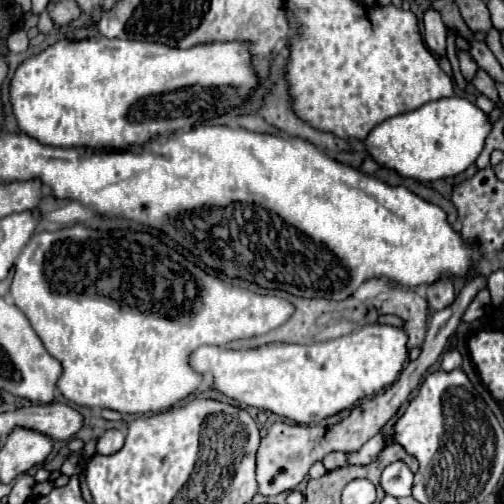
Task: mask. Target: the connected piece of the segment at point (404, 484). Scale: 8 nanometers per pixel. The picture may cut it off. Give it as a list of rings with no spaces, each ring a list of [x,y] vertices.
[[[393,462],[389,464],[383,474],[381,474],[381,488],[389,496],[411,496],[411,484],[413,484],[413,474],[403,462]]]

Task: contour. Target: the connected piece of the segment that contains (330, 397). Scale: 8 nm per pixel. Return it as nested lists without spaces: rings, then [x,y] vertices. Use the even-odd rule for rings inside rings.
[[[379,322],[325,342],[271,342],[243,350],[201,346],[189,356],[191,368],[209,378],[211,388],[245,406],[269,410],[297,424],[319,422],[351,408],[357,400],[391,386],[399,378],[405,362],[405,328]]]

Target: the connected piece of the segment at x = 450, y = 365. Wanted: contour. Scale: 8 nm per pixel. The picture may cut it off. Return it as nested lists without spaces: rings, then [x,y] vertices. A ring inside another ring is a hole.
[[[449,350],[449,352],[445,352],[445,356],[443,356],[443,362],[441,362],[441,368],[445,370],[445,372],[449,372],[449,370],[455,370],[455,368],[461,368],[461,354],[459,354],[459,350]]]

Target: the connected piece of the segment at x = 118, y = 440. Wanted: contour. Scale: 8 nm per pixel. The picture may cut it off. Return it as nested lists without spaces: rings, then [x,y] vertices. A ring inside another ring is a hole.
[[[107,430],[99,438],[99,442],[97,442],[97,452],[99,454],[113,454],[113,452],[117,452],[123,446],[123,442],[125,442],[123,432],[119,432],[119,430]]]

